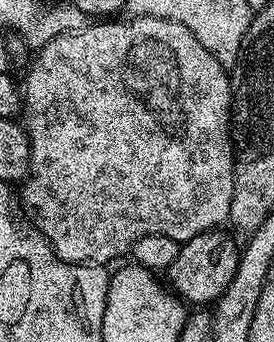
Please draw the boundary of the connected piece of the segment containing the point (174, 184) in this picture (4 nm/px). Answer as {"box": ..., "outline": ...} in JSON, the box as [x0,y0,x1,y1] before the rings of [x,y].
{"box":[17,17,235,265],"outline":[[[127,17],[124,18],[124,20],[124,23],[115,23],[119,21],[95,21],[86,27],[77,29],[73,33],[61,33],[57,37],[53,37],[53,41],[49,41],[45,46],[38,48],[37,54],[30,60],[29,66],[25,71],[25,74],[27,74],[27,88],[24,86],[21,91],[21,123],[26,130],[28,141],[31,145],[31,156],[30,171],[28,171],[26,178],[23,179],[19,187],[21,189],[17,191],[17,195],[18,198],[19,195],[23,198],[24,209],[27,210],[28,217],[35,222],[35,224],[33,224],[34,230],[49,241],[49,246],[51,250],[54,251],[55,256],[59,259],[63,259],[66,263],[107,265],[110,259],[119,259],[126,251],[128,254],[128,252],[134,248],[135,243],[141,241],[141,237],[149,237],[150,235],[173,237],[182,245],[201,233],[222,228],[224,226],[222,223],[226,224],[231,218],[233,185],[235,184],[235,144],[231,138],[231,113],[233,110],[231,85],[233,79],[229,74],[228,68],[224,67],[221,61],[217,61],[217,57],[213,57],[213,53],[209,53],[209,49],[205,49],[205,45],[201,45],[201,41],[197,41],[197,37],[193,37],[193,33],[185,25],[174,23],[168,19],[158,19],[157,17],[141,17],[140,19]]]}

